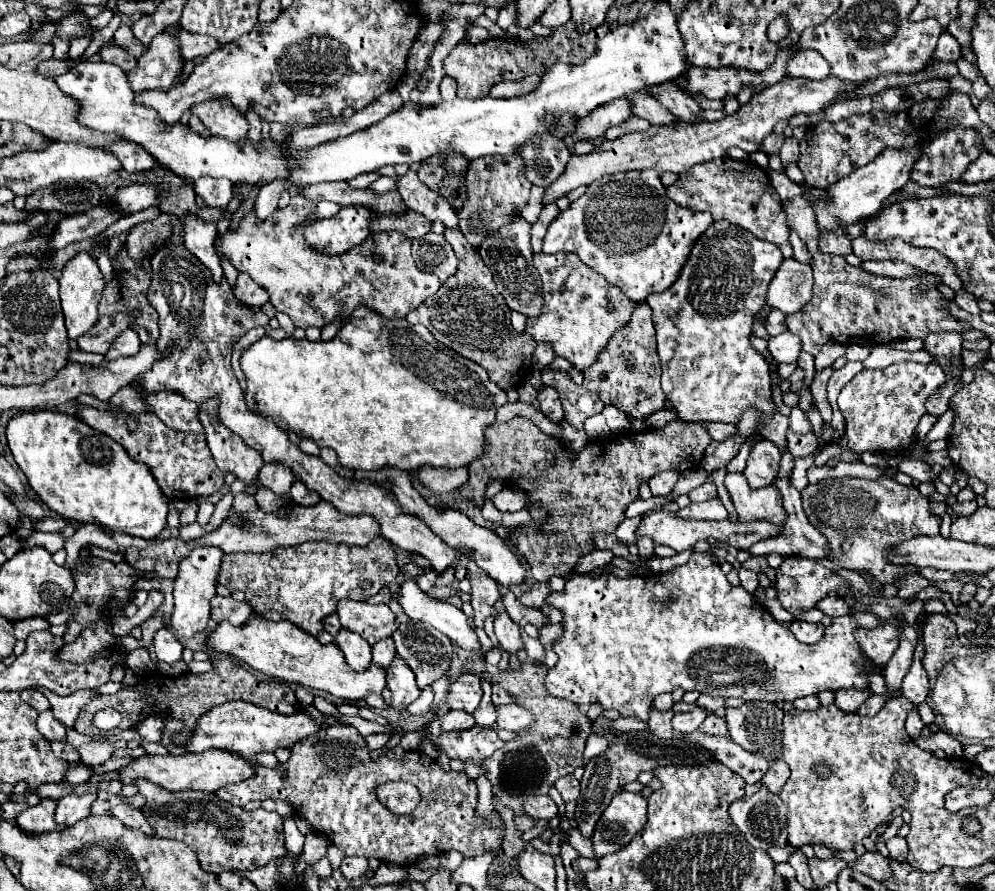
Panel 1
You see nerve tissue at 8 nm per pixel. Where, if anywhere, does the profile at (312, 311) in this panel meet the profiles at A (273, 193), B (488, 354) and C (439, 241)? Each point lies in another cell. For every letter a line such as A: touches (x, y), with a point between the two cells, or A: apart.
A: touches (266, 217)
B: touches (424, 299)
C: touches (419, 268)

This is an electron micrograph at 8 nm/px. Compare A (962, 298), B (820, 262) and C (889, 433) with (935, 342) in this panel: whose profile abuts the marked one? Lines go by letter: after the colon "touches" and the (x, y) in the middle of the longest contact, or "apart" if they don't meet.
A: apart
B: touches (944, 331)
C: touches (939, 365)

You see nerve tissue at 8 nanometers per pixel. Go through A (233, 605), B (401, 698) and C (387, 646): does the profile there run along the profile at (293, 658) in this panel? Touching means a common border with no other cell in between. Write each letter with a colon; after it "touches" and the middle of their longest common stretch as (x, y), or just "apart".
A: touches (236, 626)
B: touches (385, 678)
C: touches (379, 664)

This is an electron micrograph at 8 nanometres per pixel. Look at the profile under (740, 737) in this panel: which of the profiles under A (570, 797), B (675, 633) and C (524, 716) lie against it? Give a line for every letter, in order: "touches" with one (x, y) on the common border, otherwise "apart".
A: apart
B: touches (763, 701)
C: apart

